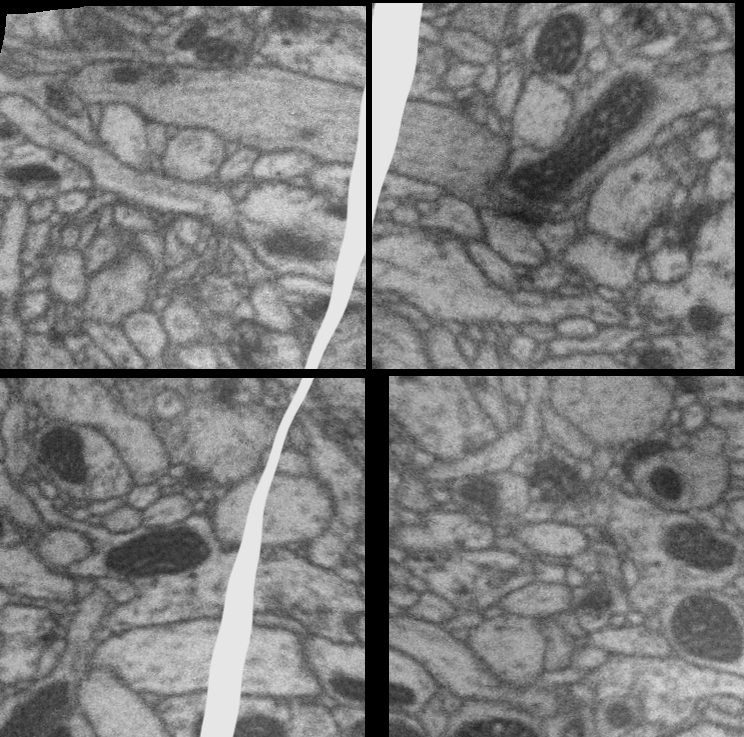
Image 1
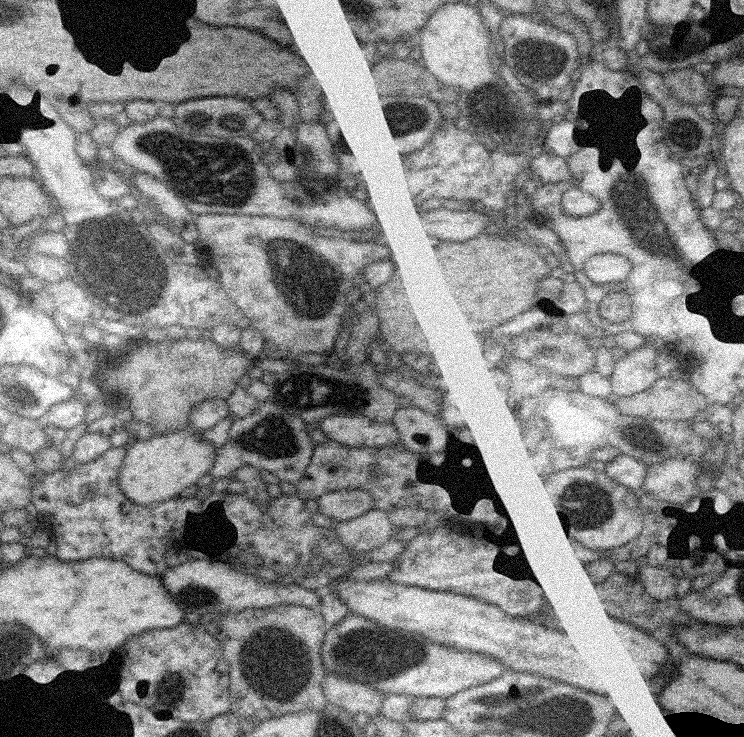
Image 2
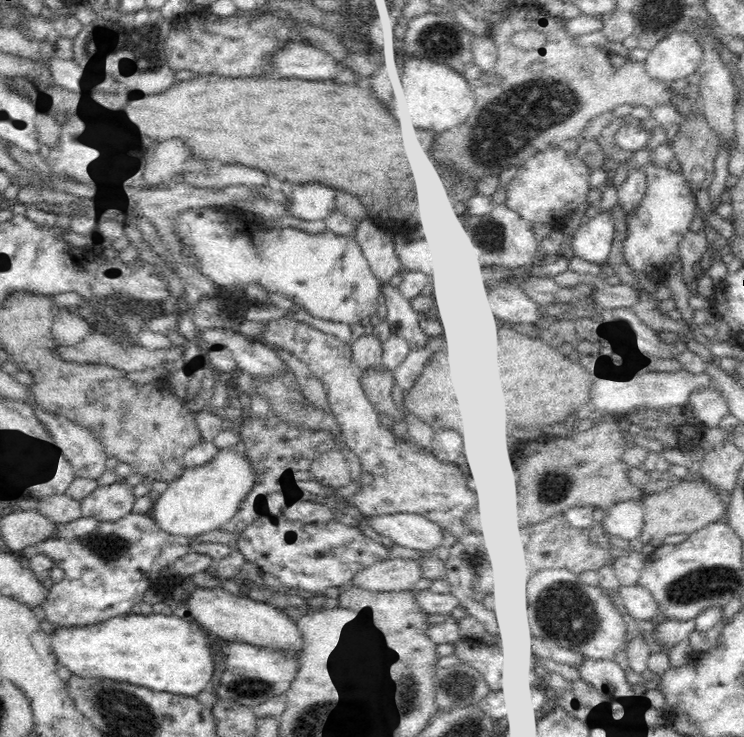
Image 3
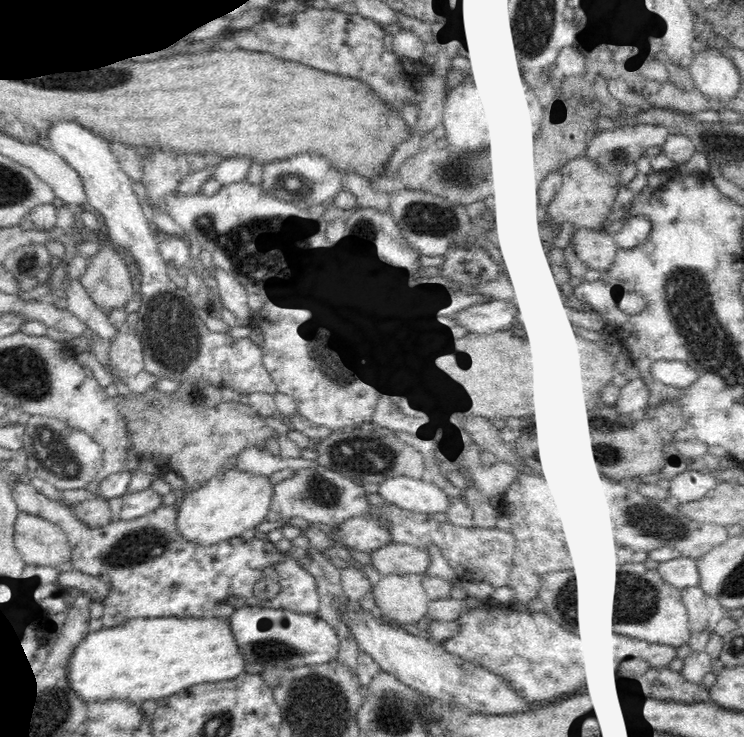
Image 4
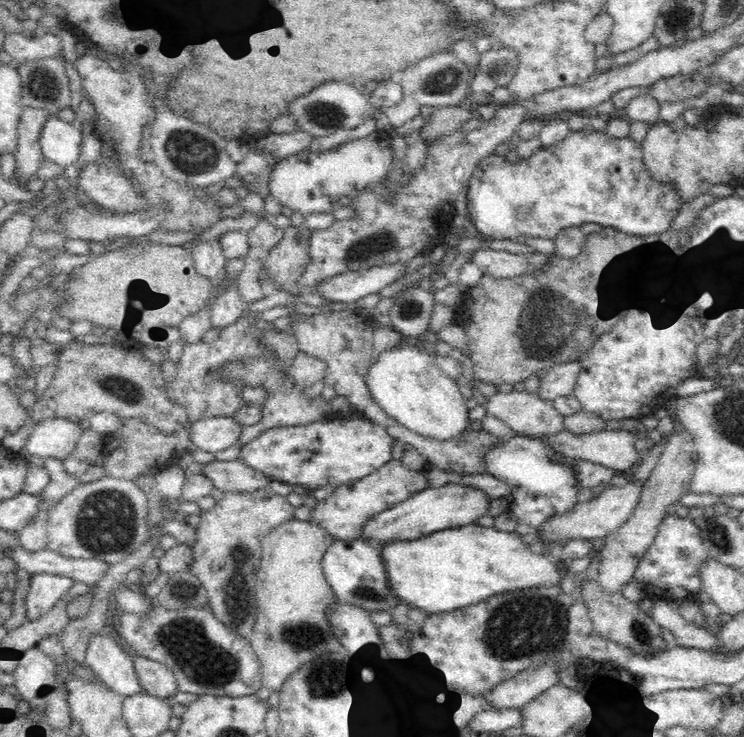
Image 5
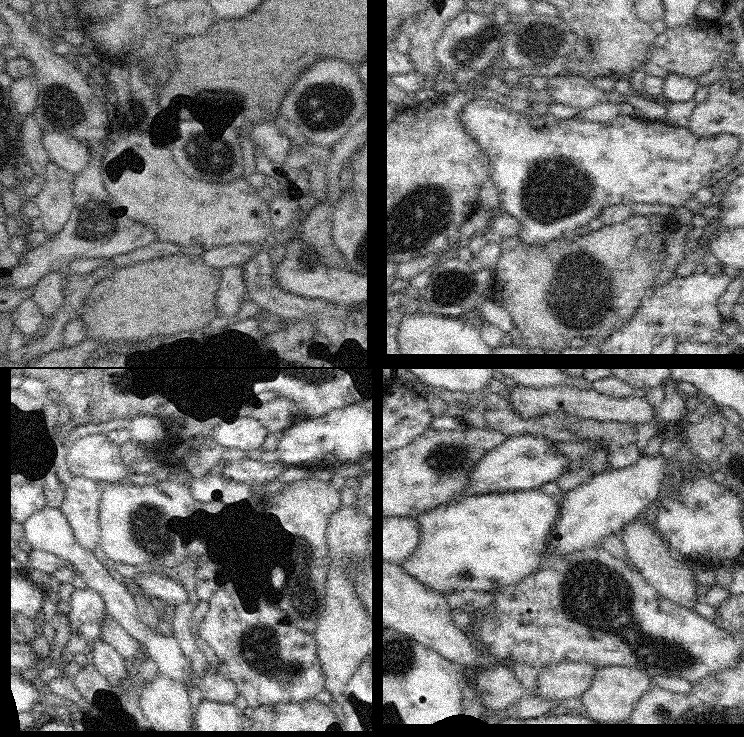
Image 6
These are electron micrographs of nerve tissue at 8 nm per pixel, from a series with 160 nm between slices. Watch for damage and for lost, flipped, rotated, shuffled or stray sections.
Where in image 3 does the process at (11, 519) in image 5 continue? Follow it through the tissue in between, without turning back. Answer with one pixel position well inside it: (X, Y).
(641, 605)

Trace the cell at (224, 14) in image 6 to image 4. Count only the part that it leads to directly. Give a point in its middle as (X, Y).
(472, 119)

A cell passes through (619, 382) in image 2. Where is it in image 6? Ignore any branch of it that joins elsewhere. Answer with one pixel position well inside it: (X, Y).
(93, 458)

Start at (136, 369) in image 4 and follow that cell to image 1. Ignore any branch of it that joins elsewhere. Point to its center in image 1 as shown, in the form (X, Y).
(144, 329)

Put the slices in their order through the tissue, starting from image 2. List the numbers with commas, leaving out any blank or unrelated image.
2, 4, 1, 3, 5, 6

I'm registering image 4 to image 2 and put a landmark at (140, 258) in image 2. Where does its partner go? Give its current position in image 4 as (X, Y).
(189, 335)

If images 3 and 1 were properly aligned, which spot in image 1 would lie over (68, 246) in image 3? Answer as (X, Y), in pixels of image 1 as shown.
(163, 236)

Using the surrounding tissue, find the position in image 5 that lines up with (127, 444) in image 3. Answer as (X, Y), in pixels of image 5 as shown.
(523, 360)

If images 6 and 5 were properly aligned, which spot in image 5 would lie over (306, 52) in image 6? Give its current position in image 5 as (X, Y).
(299, 58)

